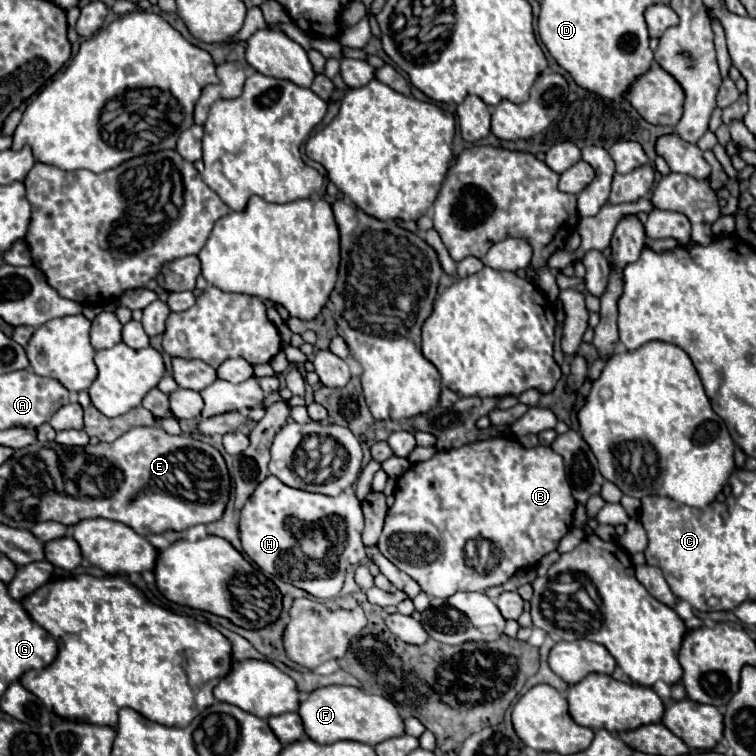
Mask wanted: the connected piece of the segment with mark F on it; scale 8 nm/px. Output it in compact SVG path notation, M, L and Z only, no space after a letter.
M324 686L308 692L298 706L298 714L304 722L304 732L318 744L332 744L338 740L358 740L370 746L394 736L404 734L404 724L390 700L366 694L354 686Z

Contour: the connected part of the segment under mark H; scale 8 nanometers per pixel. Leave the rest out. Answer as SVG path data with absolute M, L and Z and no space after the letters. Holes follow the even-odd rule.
M268 476L252 492L250 500L240 510L238 536L244 552L260 566L262 572L288 582L296 588L306 590L314 598L336 598L344 586L344 574L350 564L360 564L364 560L364 546L360 540L364 528L364 518L360 510L360 500L354 490L346 490L340 496L322 496L306 490L296 490L282 484L276 476ZM304 518L316 520L318 534L326 542L326 552L322 558L310 558L308 546L300 550L300 542L306 544Z

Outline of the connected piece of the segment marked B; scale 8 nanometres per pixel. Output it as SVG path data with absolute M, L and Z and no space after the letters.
M490 438L490 440L478 440L472 444L466 444L462 448L454 448L454 450L446 450L446 452L436 452L436 456L432 456L426 462L418 462L414 464L408 472L404 472L398 482L396 482L396 492L394 492L394 504L390 506L388 514L386 514L386 522L384 522L384 530L382 536L378 540L378 550L402 572L406 572L408 576L412 576L420 588L436 598L448 598L456 592L484 592L490 586L500 586L506 580L510 580L510 576L514 576L518 570L528 568L528 566L536 566L546 554L554 552L558 548L558 542L562 540L562 536L570 530L572 526L572 512L576 508L576 500L570 492L570 484L566 480L566 472L564 472L564 462L562 456L558 456L556 452L552 452L548 446L536 446L536 448L522 448L516 440L512 438Z

